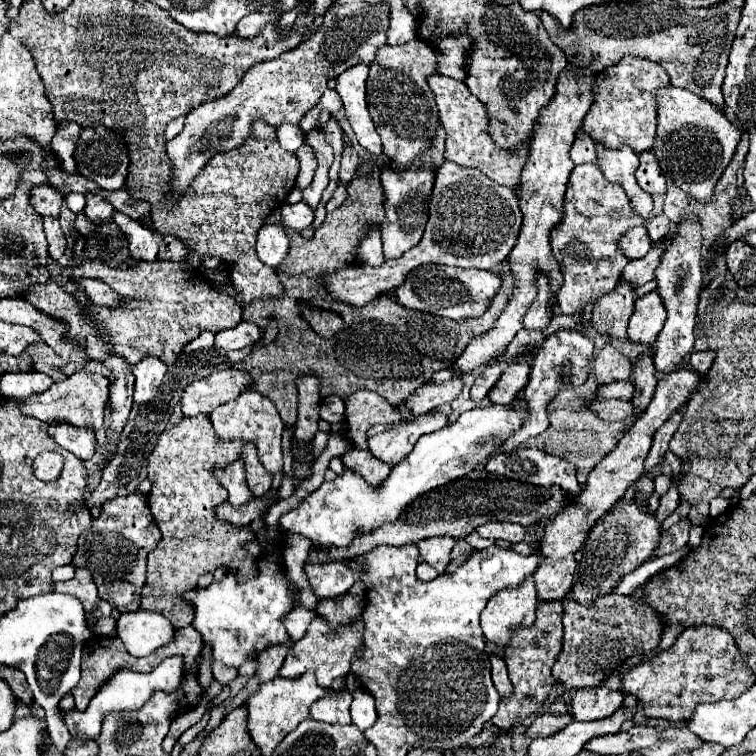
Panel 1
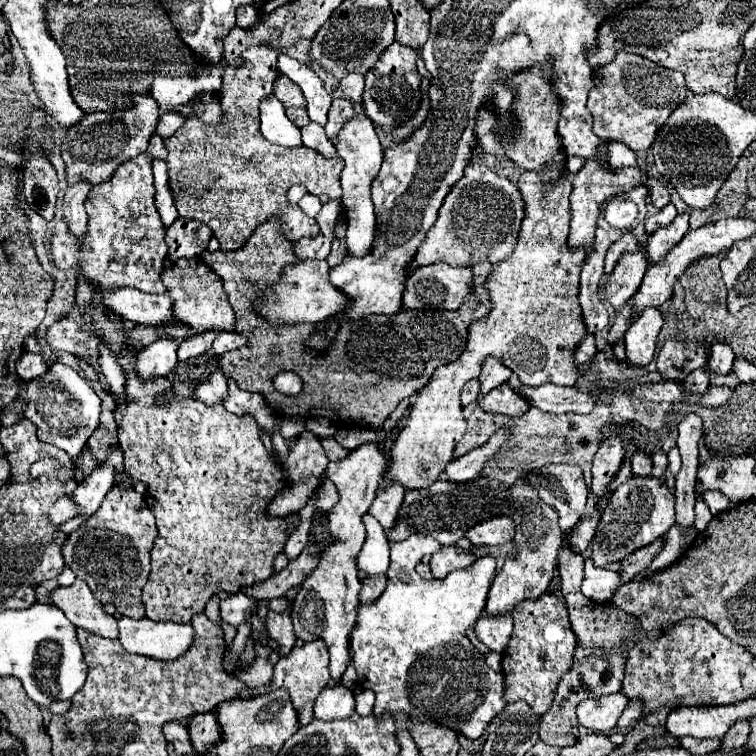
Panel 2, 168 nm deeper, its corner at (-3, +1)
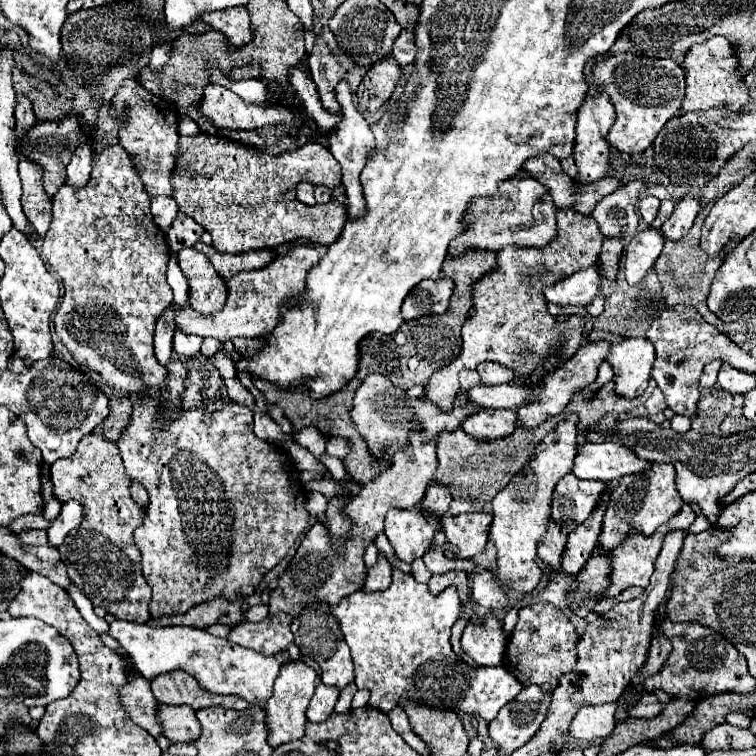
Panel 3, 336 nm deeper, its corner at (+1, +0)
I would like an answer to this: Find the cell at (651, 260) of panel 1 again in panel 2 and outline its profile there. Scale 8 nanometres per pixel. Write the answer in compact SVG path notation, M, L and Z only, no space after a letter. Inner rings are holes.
M680 213L670 225L664 229L658 229L654 235L650 235L646 247L644 247L650 261L660 261L668 249L672 249L688 231L688 213Z

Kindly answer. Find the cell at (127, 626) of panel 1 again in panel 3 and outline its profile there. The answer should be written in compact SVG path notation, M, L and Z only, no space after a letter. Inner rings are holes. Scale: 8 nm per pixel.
M114 620L108 634L128 652L136 670L140 670L146 680L176 668L184 668L200 682L200 686L204 686L204 690L214 694L236 694L252 704L266 702L270 698L280 670L280 662L274 656L262 656L260 652L242 648L226 638L212 636L206 628L148 626Z

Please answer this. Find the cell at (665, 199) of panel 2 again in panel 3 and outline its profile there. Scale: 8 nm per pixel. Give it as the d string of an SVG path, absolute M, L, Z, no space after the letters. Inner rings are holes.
M648 196L652 202L640 202L638 204L638 212L640 212L640 216L644 218L644 222L646 224L650 224L654 218L656 218L656 212L658 212L658 206L660 206L660 202L654 198L654 196Z

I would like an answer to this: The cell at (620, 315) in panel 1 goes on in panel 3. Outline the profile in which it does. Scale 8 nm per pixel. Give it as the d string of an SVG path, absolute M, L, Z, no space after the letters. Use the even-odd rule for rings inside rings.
M652 228L638 232L630 240L624 254L624 276L630 286L638 284L648 274L648 270L654 266L656 258L662 252L662 246L664 246L664 238L660 230L652 230Z

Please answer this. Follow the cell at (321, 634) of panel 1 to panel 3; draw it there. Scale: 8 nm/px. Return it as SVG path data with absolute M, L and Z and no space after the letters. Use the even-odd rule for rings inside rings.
M288 660L282 664L280 674L274 682L274 692L266 702L266 722L270 728L270 738L268 742L276 748L284 742L296 740L300 736L304 736L304 726L306 726L306 708L310 704L310 698L314 696L314 688L316 688L316 670L310 668L308 664L300 662L300 660Z

